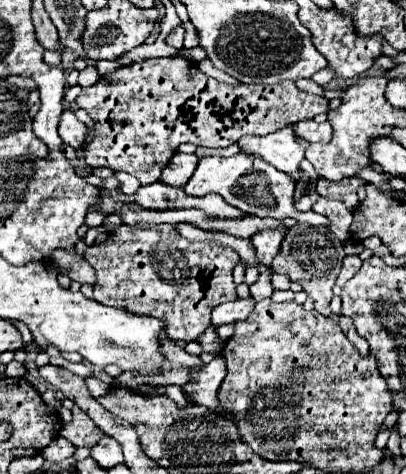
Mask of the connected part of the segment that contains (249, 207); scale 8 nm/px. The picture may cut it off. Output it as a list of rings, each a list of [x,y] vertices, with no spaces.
[[[235,154],[231,158],[219,158],[219,156],[205,156],[199,160],[197,170],[189,178],[189,182],[183,186],[183,190],[191,196],[205,196],[209,192],[221,194],[231,206],[243,210],[251,216],[271,216],[277,220],[283,220],[287,216],[297,218],[299,223],[309,226],[328,226],[328,219],[312,210],[300,212],[293,208],[293,192],[295,192],[295,180],[279,170],[275,170],[271,164],[267,164],[263,158],[255,154]]]

